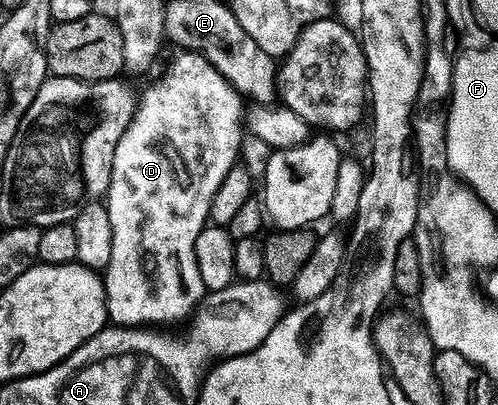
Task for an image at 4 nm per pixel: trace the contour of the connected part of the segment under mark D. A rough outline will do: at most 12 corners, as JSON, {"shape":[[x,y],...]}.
{"shape":[[184,51],[114,149],[121,327],[189,314],[246,103]]}

